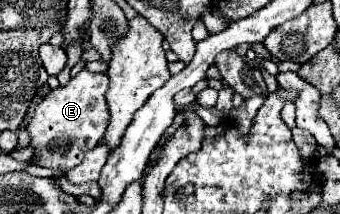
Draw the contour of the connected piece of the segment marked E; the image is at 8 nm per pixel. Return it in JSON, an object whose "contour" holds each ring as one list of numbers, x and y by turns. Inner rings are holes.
{"contour":[[78,40,68,46,68,61,65,69,57,75,60,86,50,94,44,96,44,100,36,106,34,116,30,124,26,126,32,136,32,148,36,150,34,160,38,166,44,168,62,168,72,170,78,166,88,150,92,150,100,138,104,136,104,130,108,126,110,110,106,104,106,90,108,90,108,76,106,74,92,74,86,68,80,70,71,80,70,70,80,62,80,56,84,52,84,42],[70,81,70,84,68,84]]}

